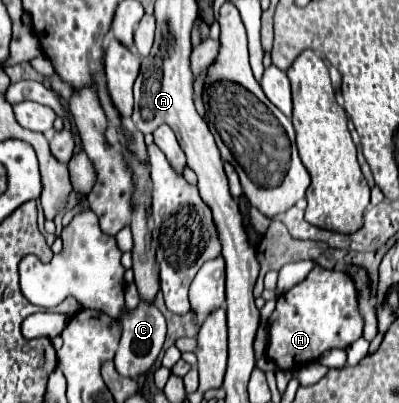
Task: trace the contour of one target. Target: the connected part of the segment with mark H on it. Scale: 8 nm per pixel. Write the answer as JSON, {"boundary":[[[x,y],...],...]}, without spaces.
{"boundary":[[[313,267],[311,273],[297,283],[291,291],[279,295],[277,307],[269,317],[269,343],[267,343],[267,357],[283,371],[295,371],[305,367],[311,361],[317,361],[329,349],[345,349],[353,341],[363,335],[363,317],[359,313],[357,303],[357,287],[355,281],[343,271],[329,271],[323,267]]]}

